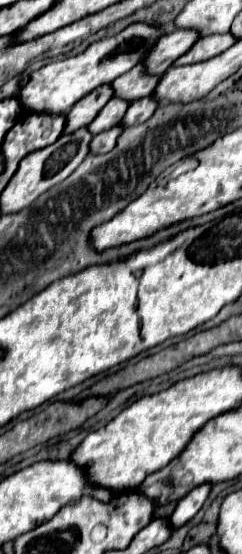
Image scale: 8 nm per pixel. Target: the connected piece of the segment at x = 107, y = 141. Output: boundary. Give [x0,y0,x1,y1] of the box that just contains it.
[90,124,124,154]

